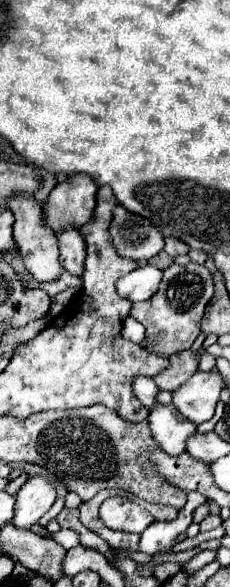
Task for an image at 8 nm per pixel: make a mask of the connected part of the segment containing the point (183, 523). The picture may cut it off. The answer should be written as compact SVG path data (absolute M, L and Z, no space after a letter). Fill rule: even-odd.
M198 491L188 493L188 503L180 511L178 519L174 521L154 521L148 531L140 535L140 551L148 555L158 555L163 553L172 553L172 547L177 543L177 537L186 531L186 527L192 523L192 515L196 507L200 507L206 501L206 497Z

